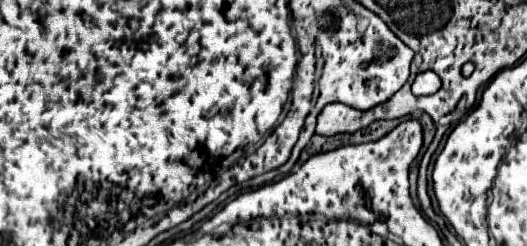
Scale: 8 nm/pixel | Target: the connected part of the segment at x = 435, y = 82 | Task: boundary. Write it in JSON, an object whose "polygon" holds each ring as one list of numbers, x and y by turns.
{"polygon":[[428,70,428,72,416,74,411,90,416,96,430,95,437,92,441,84,441,80,436,76,436,73,432,70]]}

